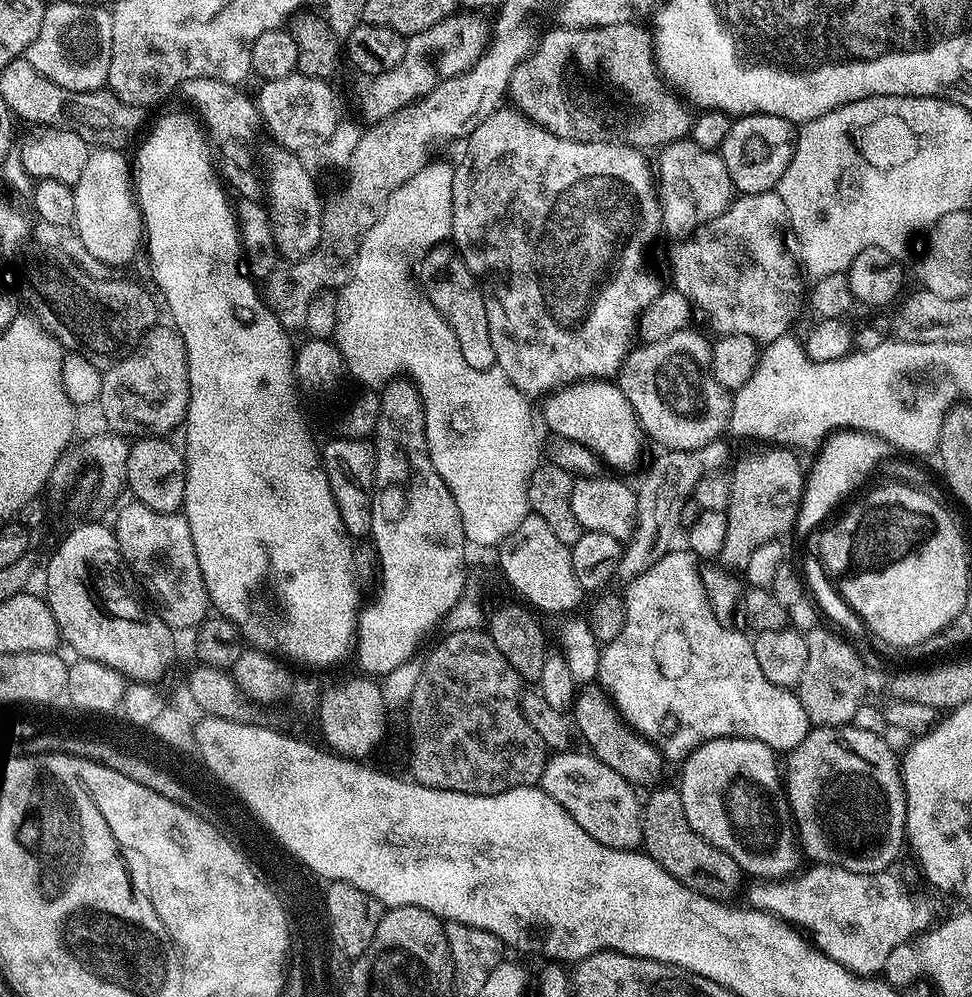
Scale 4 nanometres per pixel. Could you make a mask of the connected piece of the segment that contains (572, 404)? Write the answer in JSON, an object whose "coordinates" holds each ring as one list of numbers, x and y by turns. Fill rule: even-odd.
{"coordinates":[[580,378,575,382,568,382,557,387,551,394,545,395,544,420,552,434,562,438,570,438,574,442,582,442,590,450,594,450,601,461,607,465,617,464,622,468,626,464,632,464,640,456,641,426,632,411,626,394,622,394,619,383,608,378]]}

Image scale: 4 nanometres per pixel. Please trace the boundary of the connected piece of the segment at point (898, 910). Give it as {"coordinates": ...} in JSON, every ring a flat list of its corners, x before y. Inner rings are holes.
{"coordinates":[[832,864,808,867,812,868,806,869,800,877,789,875,787,878,764,878,759,882,752,882,748,888,747,903,757,912,767,912,776,920,803,930,819,951,857,976,872,978,883,973,890,950,913,939,914,933,925,927,924,920,930,919,936,912,930,901,915,900,908,893,907,886,898,877,892,876,891,871,858,874,835,868]]}

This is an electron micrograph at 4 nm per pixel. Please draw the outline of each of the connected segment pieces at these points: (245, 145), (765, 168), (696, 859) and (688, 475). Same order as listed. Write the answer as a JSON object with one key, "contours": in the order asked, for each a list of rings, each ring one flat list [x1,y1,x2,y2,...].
{"contours":[[[212,78,188,79,181,84,180,90,203,112,200,116,207,135,224,158,222,166,220,165,220,174,225,183,230,188,232,186,241,199,263,203,266,194,261,177,259,180,256,175,251,174,257,144,261,136,264,136,263,120,257,103,251,97,249,99,237,85,218,82]],[[753,114,733,119,730,134,718,149,737,193,771,192,779,185,782,174,792,157,794,128,777,116]],[[679,787,655,788,651,789,653,792,649,794,648,800,646,796,642,804,643,851,652,856,662,870,678,878,678,882,690,890,709,896,712,900,727,901,727,896,735,892,742,877,738,862,734,862,730,854,718,850,718,846,706,842,706,838,702,838,692,829,690,822,686,822,686,810,682,806]],[[723,439,710,442,701,448,695,448,689,452,661,451,660,457,648,468,640,488,636,493,636,515,634,527,626,547,620,558,619,575,633,578,645,572,653,560,661,560,673,547,672,535,676,532,676,523,684,512,684,499,691,497,694,486,698,486,698,478,702,478,706,472,720,470,725,467,724,455,728,448]]]}

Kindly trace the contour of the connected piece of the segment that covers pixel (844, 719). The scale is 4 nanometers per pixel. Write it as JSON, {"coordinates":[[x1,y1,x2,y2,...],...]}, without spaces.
{"coordinates":[[831,627,812,628,804,632,806,638,806,670,802,670,802,678,798,685,798,695,806,710,809,721,816,726,848,726,853,723,856,711,864,700,864,691,868,688,870,672,866,669,861,653,855,652,847,644,843,635,837,634]]}

